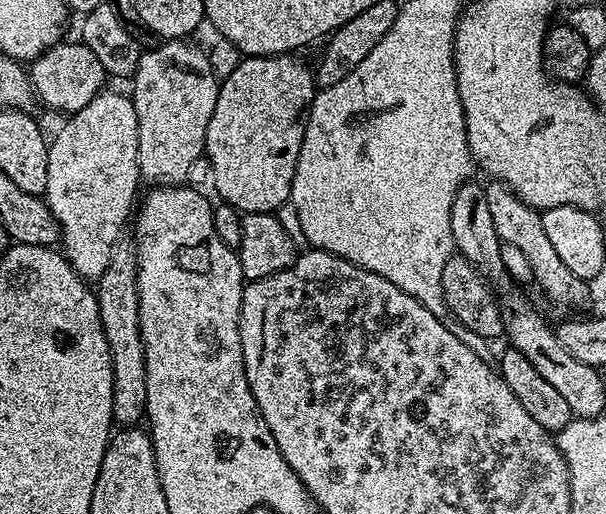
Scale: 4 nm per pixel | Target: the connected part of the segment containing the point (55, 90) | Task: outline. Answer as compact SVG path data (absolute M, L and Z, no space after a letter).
M59 43L44 51L36 60L29 62L28 72L30 82L34 88L35 98L42 101L50 109L55 109L61 115L69 115L88 107L97 93L103 92L108 75L104 67L100 67L100 59L88 51L88 47L81 43L66 45Z

